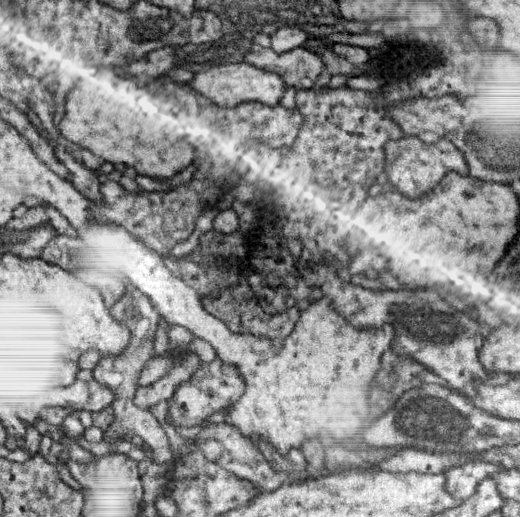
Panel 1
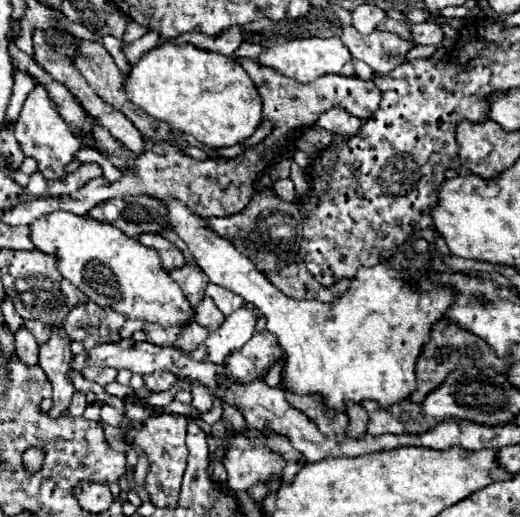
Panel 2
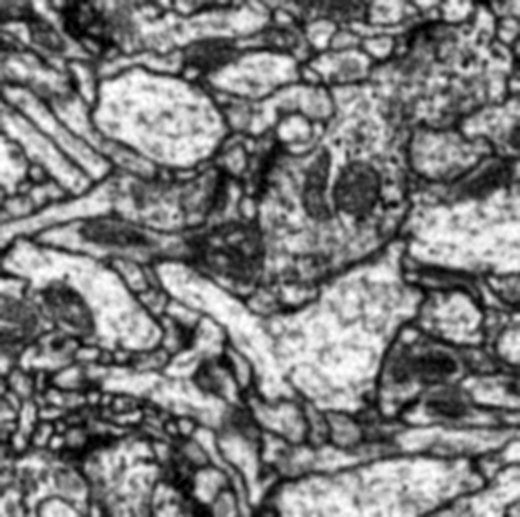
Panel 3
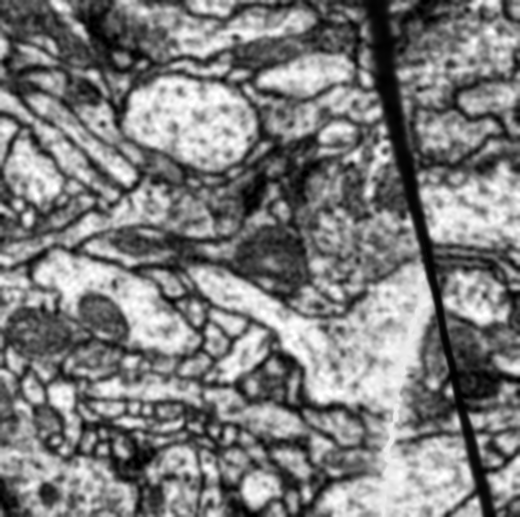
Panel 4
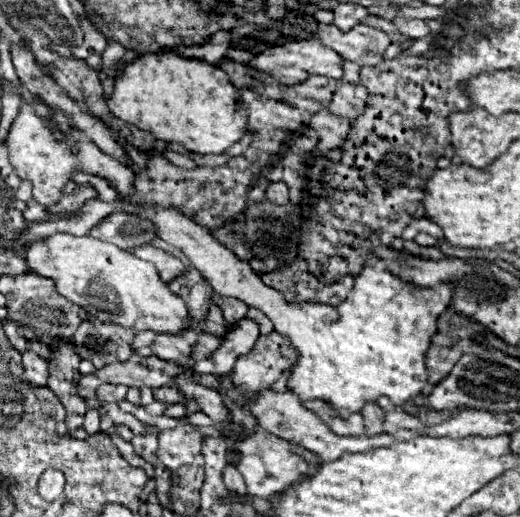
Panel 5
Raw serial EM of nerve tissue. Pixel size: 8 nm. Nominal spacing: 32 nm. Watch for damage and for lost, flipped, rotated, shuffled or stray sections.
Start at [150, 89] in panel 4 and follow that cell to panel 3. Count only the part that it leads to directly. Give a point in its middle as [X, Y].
[177, 124]

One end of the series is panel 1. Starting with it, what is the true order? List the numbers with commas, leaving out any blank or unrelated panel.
1, 5, 2, 4, 3

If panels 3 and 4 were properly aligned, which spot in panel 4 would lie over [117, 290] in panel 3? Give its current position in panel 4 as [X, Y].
[154, 299]

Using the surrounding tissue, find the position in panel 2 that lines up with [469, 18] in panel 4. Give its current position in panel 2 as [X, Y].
[512, 31]

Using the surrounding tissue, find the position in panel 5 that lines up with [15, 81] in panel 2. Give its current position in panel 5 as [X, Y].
[2, 108]

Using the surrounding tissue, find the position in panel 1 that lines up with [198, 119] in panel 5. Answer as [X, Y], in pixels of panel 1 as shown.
[151, 144]

